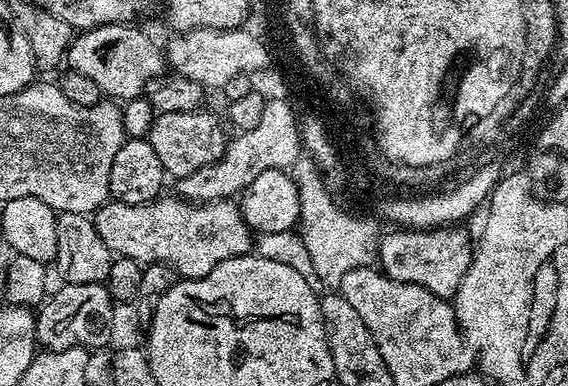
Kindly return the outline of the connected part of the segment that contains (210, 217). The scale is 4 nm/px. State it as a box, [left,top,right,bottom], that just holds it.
[94,194,253,280]

